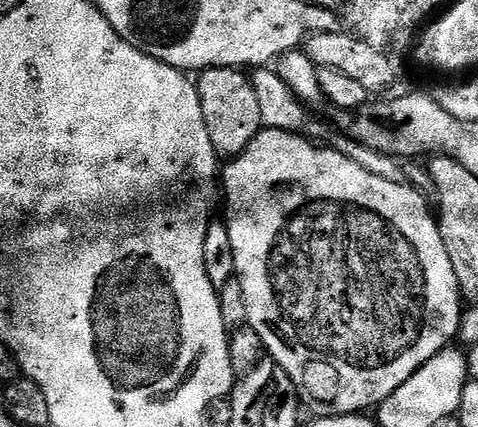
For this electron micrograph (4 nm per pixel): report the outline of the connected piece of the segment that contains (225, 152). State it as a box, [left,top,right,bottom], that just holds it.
[195,67,264,159]

